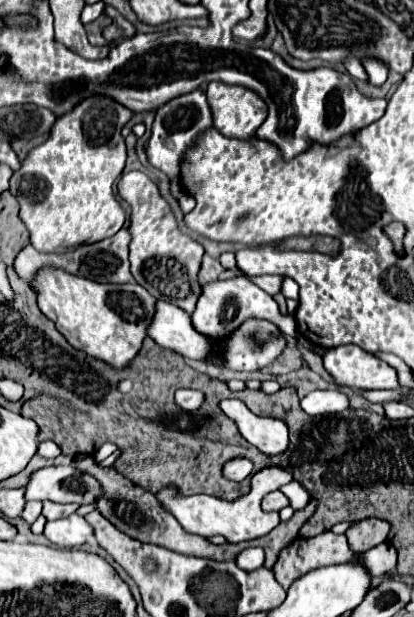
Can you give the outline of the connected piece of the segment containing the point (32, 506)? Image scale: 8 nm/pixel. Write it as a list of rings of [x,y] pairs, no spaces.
[[[28,501],[26,507],[24,507],[24,513],[22,513],[22,519],[28,521],[28,523],[34,523],[42,513],[42,503],[40,501]]]

